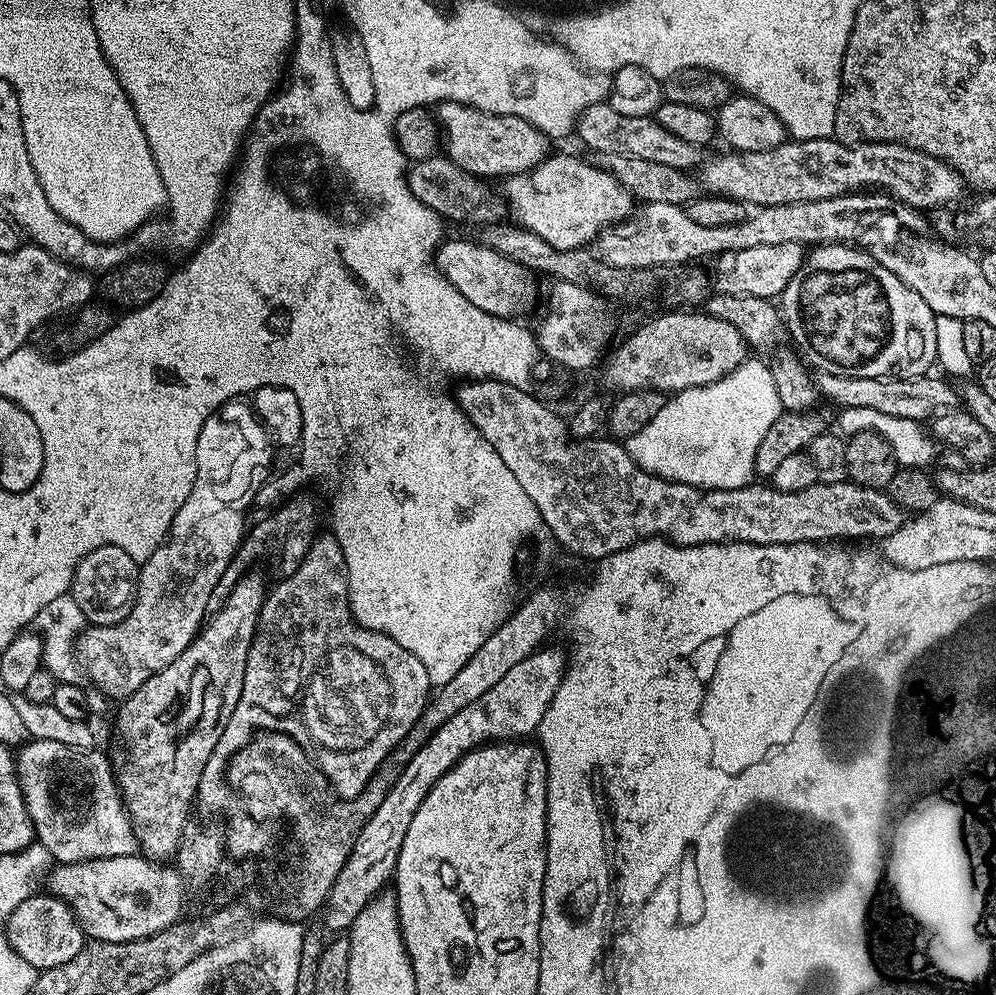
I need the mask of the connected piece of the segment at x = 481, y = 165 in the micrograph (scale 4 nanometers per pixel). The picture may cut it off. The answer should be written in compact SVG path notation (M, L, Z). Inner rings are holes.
M446 100L435 105L434 119L448 159L471 176L517 176L536 168L550 155L547 135L522 118L500 116L497 112L483 112L469 104Z

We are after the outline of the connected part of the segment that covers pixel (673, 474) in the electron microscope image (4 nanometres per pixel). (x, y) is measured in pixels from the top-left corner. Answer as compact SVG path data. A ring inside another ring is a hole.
M749 358L718 382L673 395L656 419L626 440L628 453L642 470L663 480L694 484L701 490L744 486L750 480L753 452L781 413L769 365Z

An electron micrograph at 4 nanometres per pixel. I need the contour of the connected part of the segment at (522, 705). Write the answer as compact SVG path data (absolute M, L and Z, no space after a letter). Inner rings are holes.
M541 647L532 652L518 666L507 672L506 678L486 690L478 702L470 702L454 718L450 718L436 733L428 737L427 742L416 751L408 763L400 769L400 776L392 784L391 790L382 798L382 806L364 823L356 836L356 845L342 866L328 899L322 908L322 920L327 931L340 934L351 928L354 918L393 879L398 850L406 838L406 830L418 814L418 806L430 794L430 790L452 769L467 752L489 742L516 742L539 729L542 718L558 690L566 671L566 656L556 648Z

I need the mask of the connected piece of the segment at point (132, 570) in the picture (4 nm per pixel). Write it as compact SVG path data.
M98 546L98 550L90 550L86 558L72 575L70 594L74 602L78 602L78 610L82 610L85 621L89 625L101 624L110 626L122 622L126 614L130 614L132 603L136 600L136 581L138 579L138 562L126 554L118 546Z

